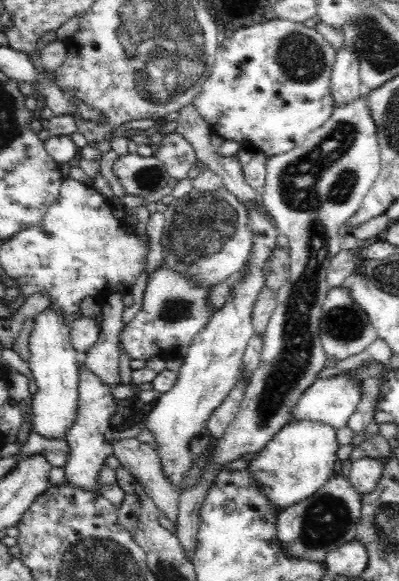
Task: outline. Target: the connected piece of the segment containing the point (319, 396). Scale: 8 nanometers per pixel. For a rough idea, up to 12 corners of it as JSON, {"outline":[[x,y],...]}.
{"outline":[[342,372],[317,378],[293,410],[294,420],[324,422],[351,443],[348,419],[361,387]]}

